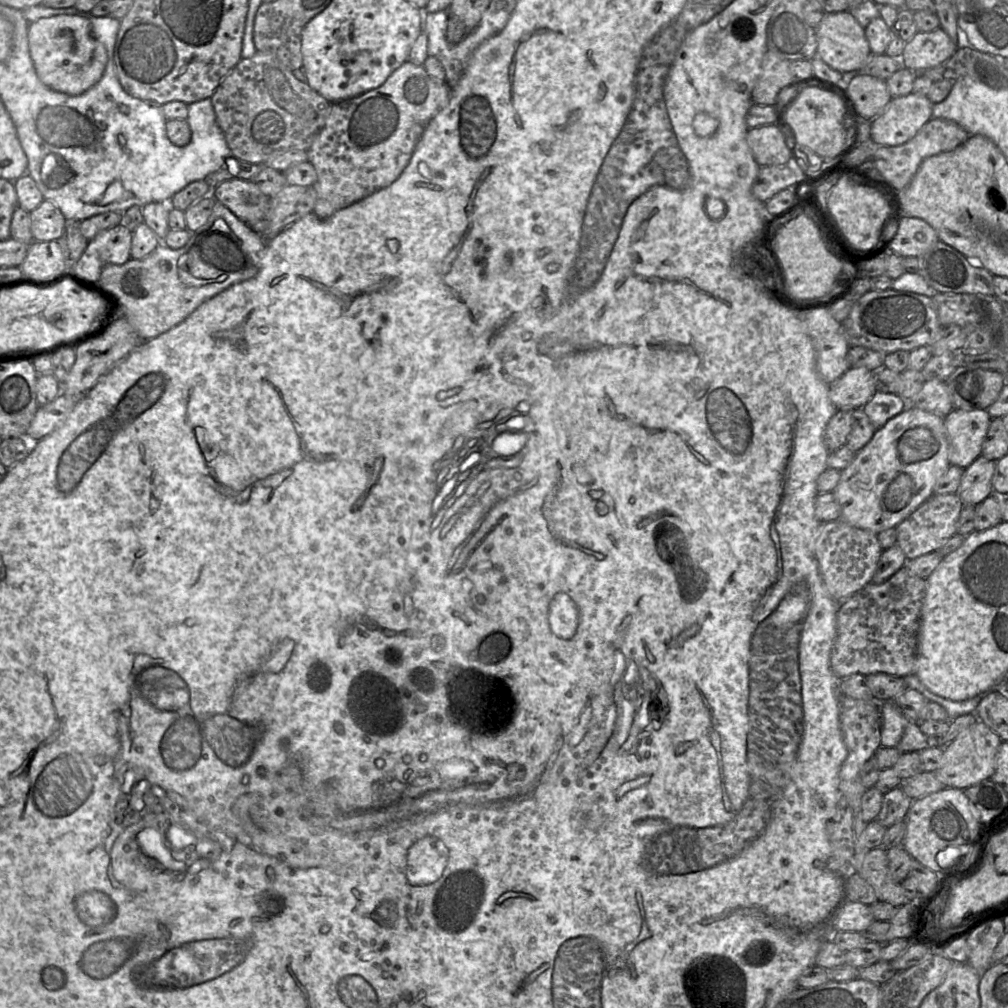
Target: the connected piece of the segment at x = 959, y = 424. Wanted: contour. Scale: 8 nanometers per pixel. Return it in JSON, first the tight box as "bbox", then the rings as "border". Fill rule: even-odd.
{"bbox":[944,409,991,468],"border":[[[952,409],[944,418],[949,440],[949,463],[967,468],[981,455],[991,417],[986,409]]]}

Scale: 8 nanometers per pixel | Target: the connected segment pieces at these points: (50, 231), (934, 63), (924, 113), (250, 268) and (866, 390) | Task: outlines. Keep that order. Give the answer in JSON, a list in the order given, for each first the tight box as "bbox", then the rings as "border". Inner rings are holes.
[{"bbox":[30,199,66,241],"border":[[[46,199],[30,212],[30,220],[34,241],[59,240],[65,231],[66,218],[56,204]]]},{"bbox":[900,28,957,73],"border":[[[942,28],[930,32],[919,32],[905,43],[900,57],[902,67],[915,73],[939,66],[957,50],[955,43]]]},{"bbox":[871,93,933,146],"border":[[[910,93],[893,97],[886,108],[871,121],[871,143],[874,146],[898,146],[912,139],[932,119],[933,103],[927,96]]]},{"bbox":[99,200,266,341],"border":[[[216,200],[207,223],[191,233],[184,247],[171,249],[160,243],[150,255],[143,259],[131,258],[122,265],[106,264],[102,268],[99,283],[118,297],[121,304],[121,317],[129,322],[142,341],[147,341],[181,323],[204,301],[234,284],[253,278],[259,271],[266,243],[261,235]]]},{"bbox":[830,367,877,411],"border":[[[850,367],[830,386],[831,402],[838,410],[861,411],[877,391],[875,373],[866,367]]]}]

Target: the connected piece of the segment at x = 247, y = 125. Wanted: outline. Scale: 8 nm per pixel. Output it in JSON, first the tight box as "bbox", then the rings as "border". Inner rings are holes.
{"bbox":[212,51,331,164],"border":[[[256,51],[247,59],[240,59],[221,81],[213,95],[212,105],[232,156],[251,164],[262,164],[290,151],[306,151],[323,129],[331,103],[313,90],[308,83],[297,80],[292,71],[271,53]]]}

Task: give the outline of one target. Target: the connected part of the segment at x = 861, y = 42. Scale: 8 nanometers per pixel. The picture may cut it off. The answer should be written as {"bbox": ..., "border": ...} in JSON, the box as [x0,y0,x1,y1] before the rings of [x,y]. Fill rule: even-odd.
{"bbox":[816,10,872,75],"border":[[[848,10],[825,13],[816,28],[816,36],[818,42],[817,56],[832,69],[844,75],[857,73],[872,55],[865,36],[865,30]]]}

